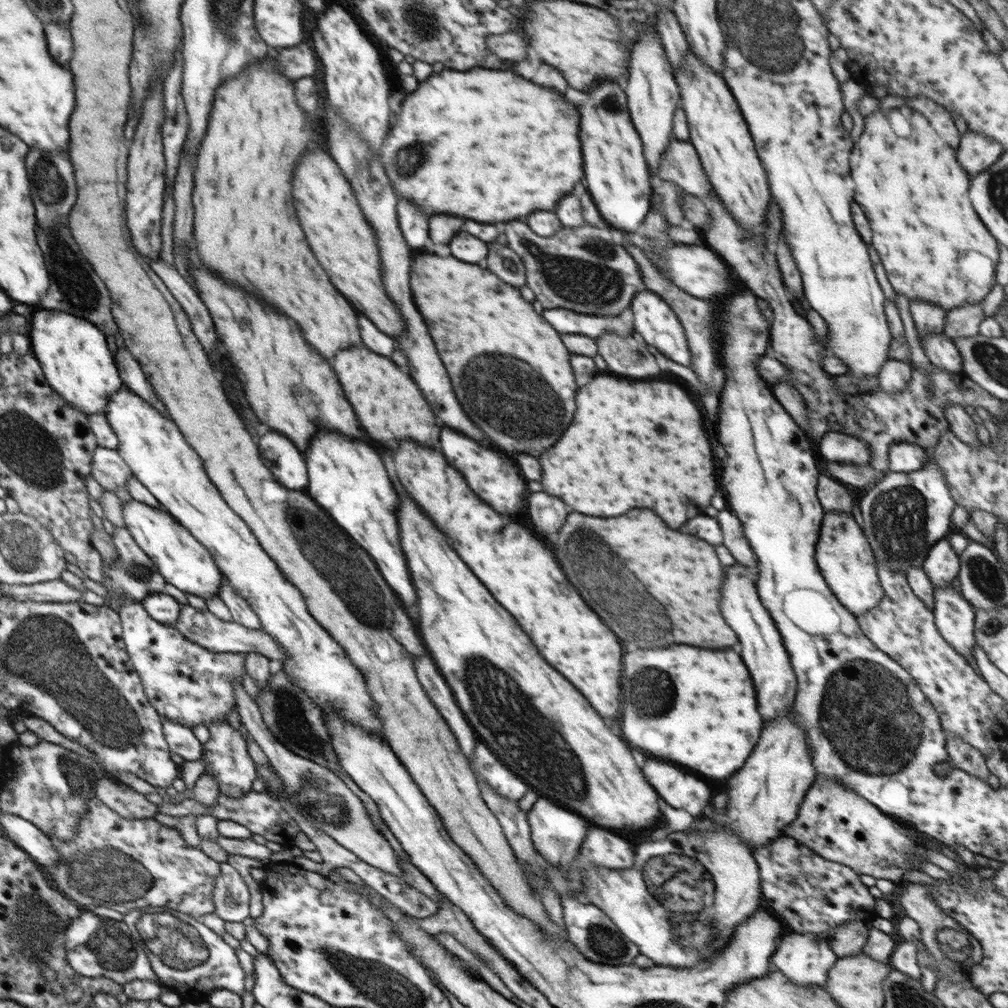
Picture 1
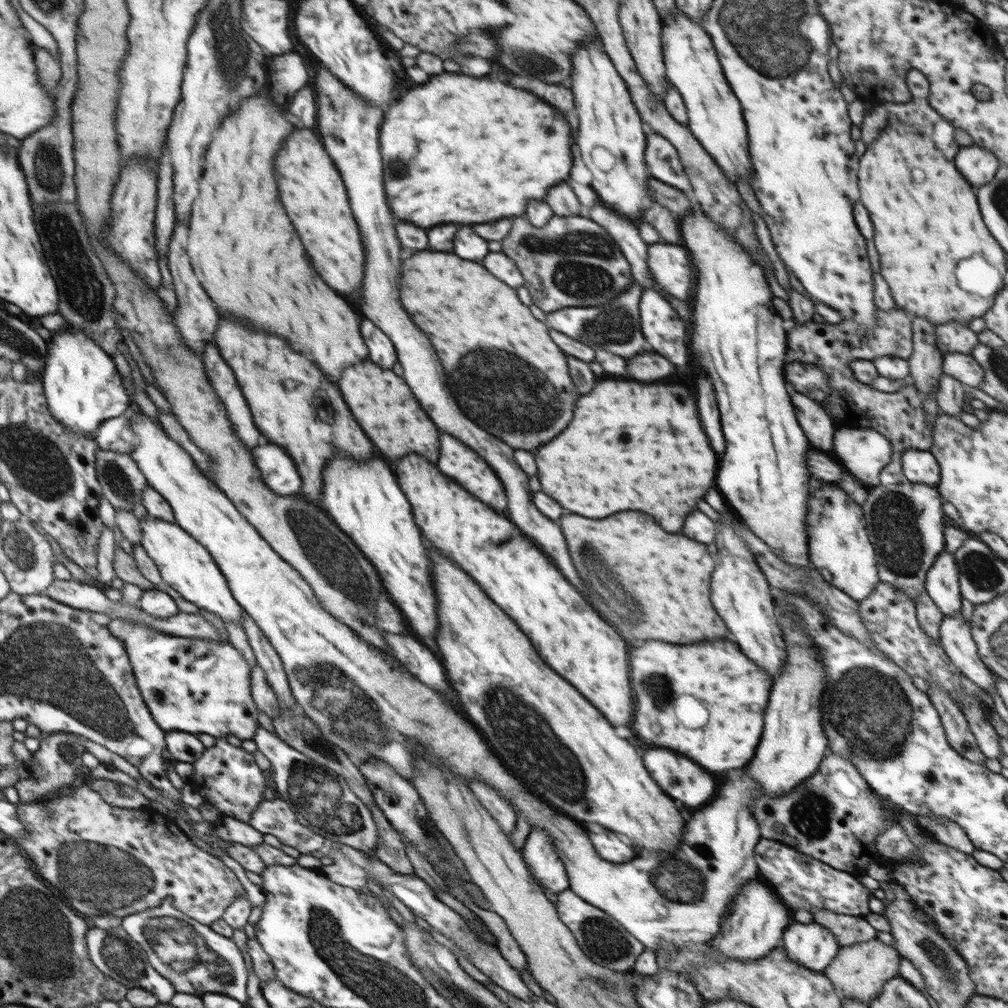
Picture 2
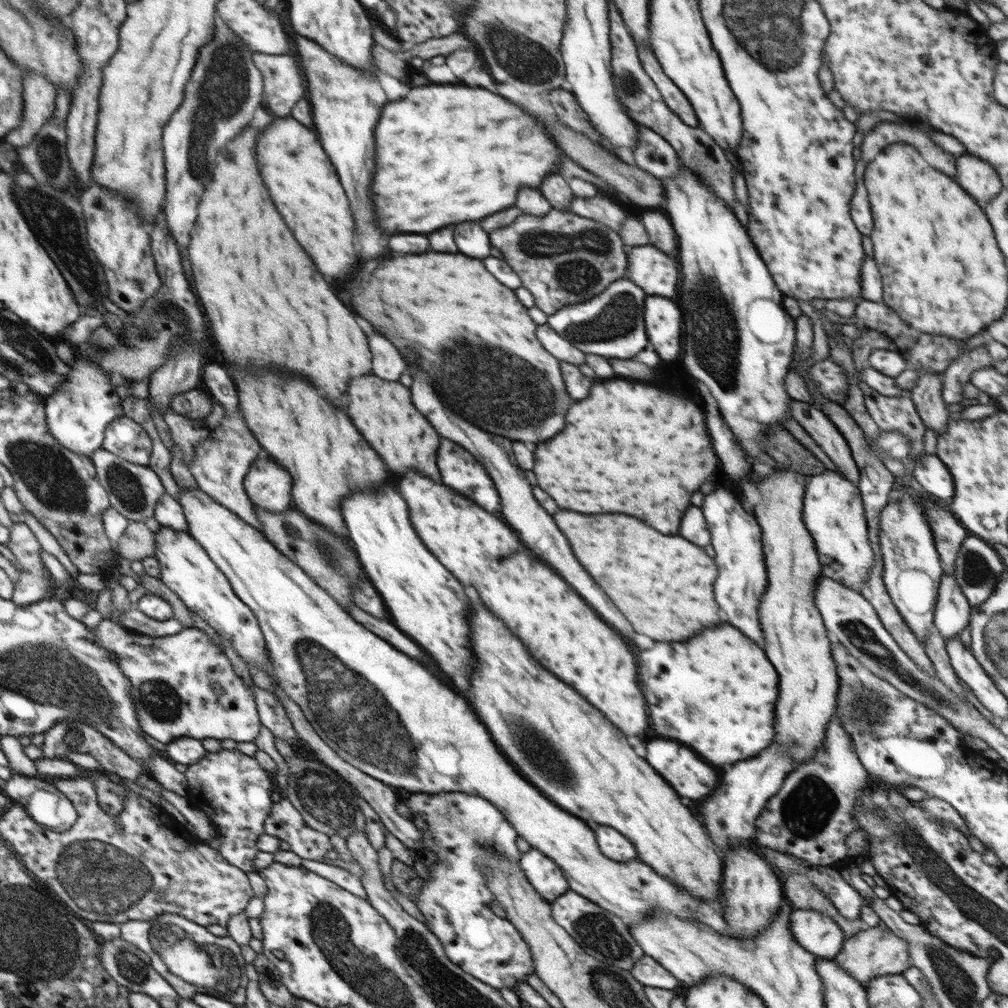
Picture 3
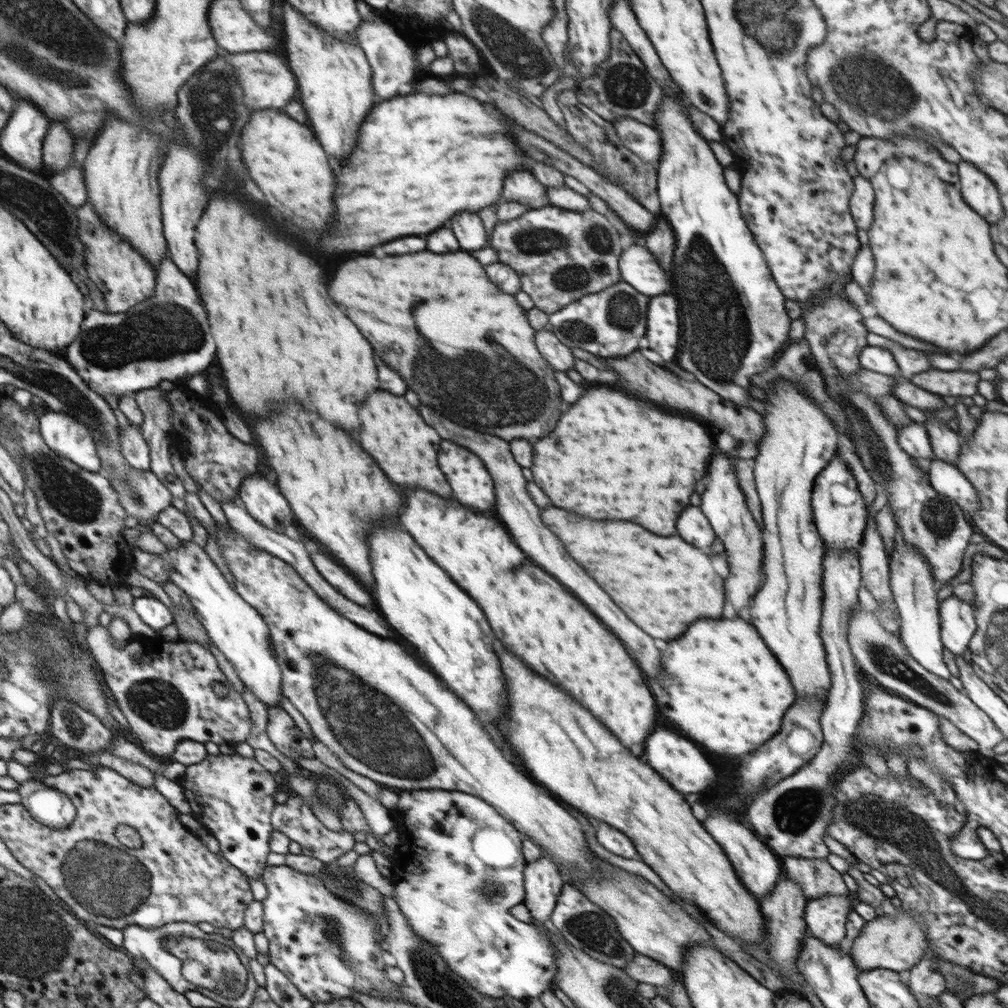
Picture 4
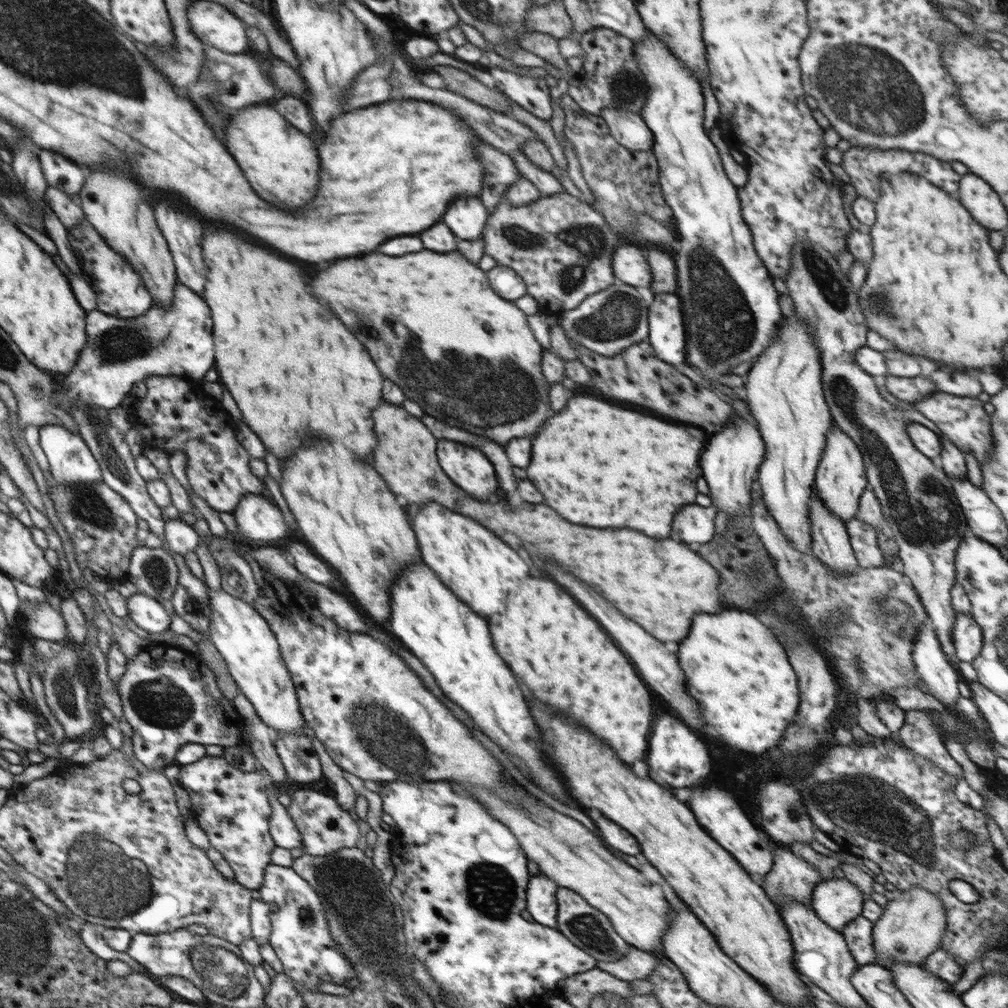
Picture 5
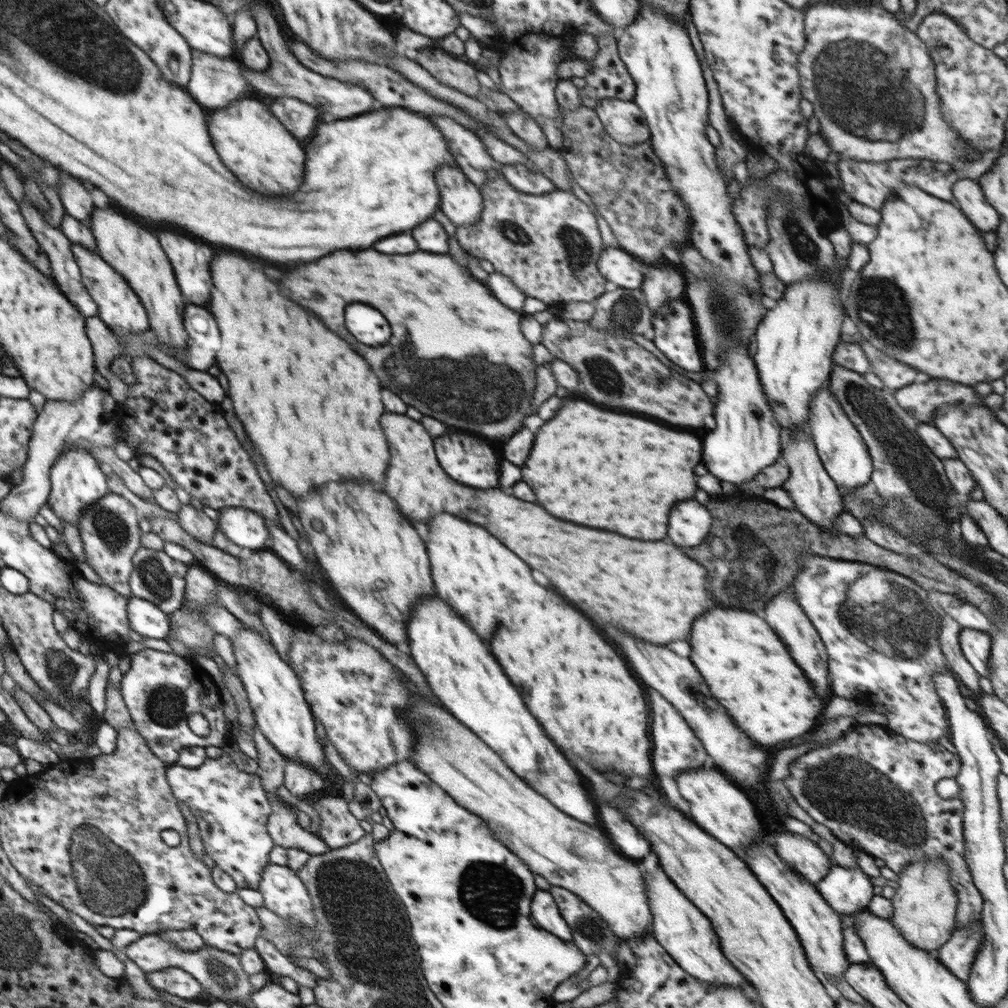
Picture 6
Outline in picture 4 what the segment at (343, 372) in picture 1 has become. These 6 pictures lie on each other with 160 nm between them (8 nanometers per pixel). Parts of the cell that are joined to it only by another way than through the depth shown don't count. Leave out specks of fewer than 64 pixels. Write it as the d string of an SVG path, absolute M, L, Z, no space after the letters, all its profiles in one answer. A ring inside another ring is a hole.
M378 390L368 396L368 400L360 406L358 414L362 420L362 432L360 432L362 448L368 454L372 454L376 464L388 474L391 482L402 484L404 490L424 488L442 498L448 498L454 506L460 506L452 496L452 490L436 464L442 438L436 434L436 430L432 430L432 426L424 424L420 414L402 396Z

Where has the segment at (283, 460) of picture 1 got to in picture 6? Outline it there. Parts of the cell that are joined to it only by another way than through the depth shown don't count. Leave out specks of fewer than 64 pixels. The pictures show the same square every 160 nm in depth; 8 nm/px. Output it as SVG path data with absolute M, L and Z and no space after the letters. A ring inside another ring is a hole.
M228 508L220 511L217 526L234 544L249 553L263 551L268 540L269 522L264 516L248 509Z

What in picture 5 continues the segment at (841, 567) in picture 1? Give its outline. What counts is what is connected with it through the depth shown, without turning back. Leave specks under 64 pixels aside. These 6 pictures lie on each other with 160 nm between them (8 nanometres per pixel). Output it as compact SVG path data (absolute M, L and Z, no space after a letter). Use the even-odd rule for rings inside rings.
M834 425L827 434L826 446L816 470L816 496L832 516L840 518L846 524L848 521L856 520L860 498L868 488L867 483L864 458L859 446L838 425Z

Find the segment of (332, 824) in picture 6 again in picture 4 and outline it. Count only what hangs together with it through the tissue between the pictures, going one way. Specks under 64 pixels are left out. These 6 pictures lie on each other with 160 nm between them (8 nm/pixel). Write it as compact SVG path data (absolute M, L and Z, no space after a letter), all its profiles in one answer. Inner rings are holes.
M294 795L288 797L286 803L277 804L271 814L271 823L274 829L286 833L291 841L297 842L301 846L301 854L308 855L323 863L336 861L339 856L352 850L356 836L352 836L343 828L339 831L333 831L326 828L324 824L312 813L311 805L304 804L303 797Z

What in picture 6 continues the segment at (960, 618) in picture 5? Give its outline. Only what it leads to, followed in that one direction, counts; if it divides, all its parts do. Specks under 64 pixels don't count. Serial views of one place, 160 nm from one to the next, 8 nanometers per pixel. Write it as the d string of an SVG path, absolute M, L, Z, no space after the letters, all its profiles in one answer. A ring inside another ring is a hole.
M964 628L959 634L959 643L966 660L980 676L989 676L991 636L981 630Z

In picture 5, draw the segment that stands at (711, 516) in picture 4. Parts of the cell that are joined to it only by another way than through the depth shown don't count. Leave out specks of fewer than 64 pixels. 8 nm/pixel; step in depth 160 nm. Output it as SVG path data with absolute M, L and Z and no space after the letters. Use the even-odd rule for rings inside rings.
M749 406L746 407L746 410L749 411L743 413L736 409L733 410L731 419L723 427L716 429L718 434L714 434L714 436L708 440L708 446L706 446L706 450L704 450L704 454L702 454L702 460L700 460L700 462L702 462L700 468L702 468L702 472L704 472L702 476L708 480L708 486L710 486L710 492L712 492L710 498L712 498L712 502L714 502L714 506L718 507L718 512L725 512L730 516L729 521L731 521L733 517L742 516L748 512L746 507L751 502L752 483L757 479L759 467L765 459L764 439L762 438L756 419L750 412Z

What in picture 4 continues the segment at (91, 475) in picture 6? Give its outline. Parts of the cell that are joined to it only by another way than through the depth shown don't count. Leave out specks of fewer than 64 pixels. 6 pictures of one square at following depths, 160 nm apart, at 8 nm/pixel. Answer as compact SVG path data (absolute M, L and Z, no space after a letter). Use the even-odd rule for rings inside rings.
M48 410L39 418L39 433L62 458L88 472L101 472L101 462L90 426L63 411Z

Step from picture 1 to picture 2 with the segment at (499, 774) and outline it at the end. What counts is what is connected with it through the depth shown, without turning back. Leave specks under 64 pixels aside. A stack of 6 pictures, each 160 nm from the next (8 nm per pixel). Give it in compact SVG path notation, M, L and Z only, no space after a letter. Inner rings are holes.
M472 782L470 784L472 792L480 801L480 804L496 819L496 822L501 826L504 834L509 836L515 830L516 816L515 810L511 807L511 802L500 796L499 790L492 790L488 784L482 782Z

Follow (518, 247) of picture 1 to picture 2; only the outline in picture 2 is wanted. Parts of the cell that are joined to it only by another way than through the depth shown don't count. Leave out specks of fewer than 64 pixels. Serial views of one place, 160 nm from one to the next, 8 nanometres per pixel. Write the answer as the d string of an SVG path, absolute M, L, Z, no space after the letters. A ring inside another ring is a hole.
M516 216L510 234L502 240L502 252L516 262L534 304L547 313L566 306L603 305L634 283L630 264L615 240L604 227L582 216L552 216L544 228L534 228L526 218Z

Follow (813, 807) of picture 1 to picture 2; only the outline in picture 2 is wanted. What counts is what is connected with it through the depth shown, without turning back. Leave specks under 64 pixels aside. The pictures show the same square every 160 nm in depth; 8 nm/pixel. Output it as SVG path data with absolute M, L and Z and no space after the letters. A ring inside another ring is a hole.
M827 754L818 770L795 786L794 790L776 798L758 796L753 801L753 806L756 806L754 816L758 820L761 838L791 846L836 870L850 874L864 874L870 864L884 863L884 857L878 852L878 838L886 830L884 819L888 819L890 815L866 779L844 756Z

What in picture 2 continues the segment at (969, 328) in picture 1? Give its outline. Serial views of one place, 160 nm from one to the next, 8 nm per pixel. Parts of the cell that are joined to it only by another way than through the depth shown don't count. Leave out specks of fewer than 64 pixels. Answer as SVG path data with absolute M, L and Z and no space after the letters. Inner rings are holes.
M947 322L936 326L936 342L943 357L948 352L970 355L972 349L979 343L979 338L968 325Z

